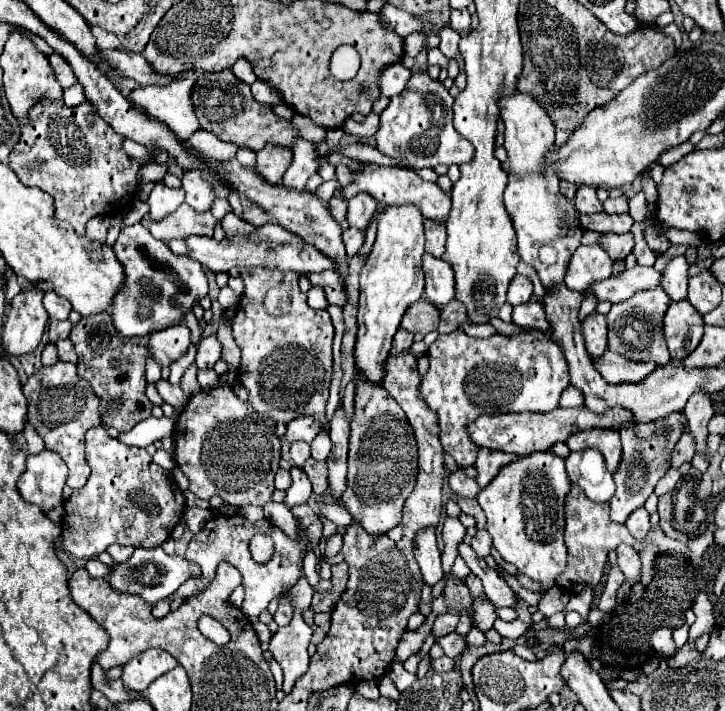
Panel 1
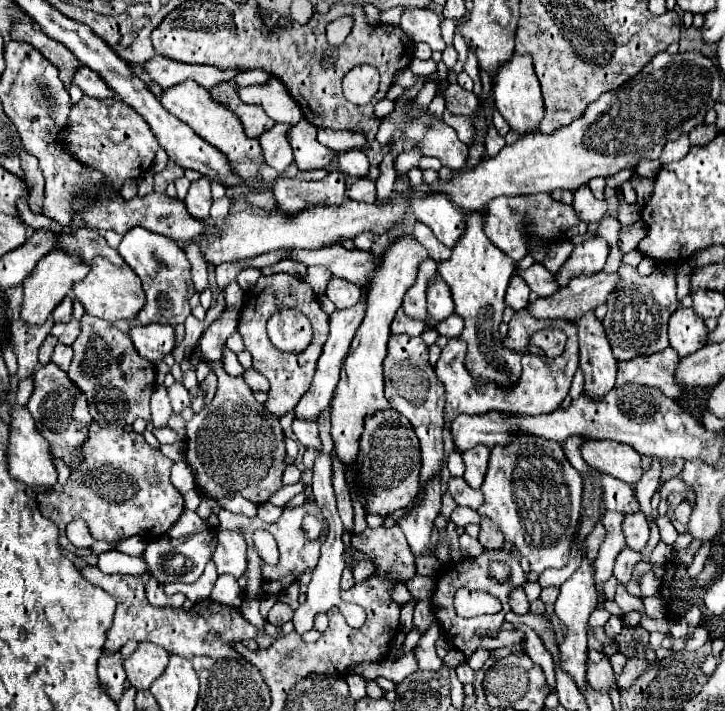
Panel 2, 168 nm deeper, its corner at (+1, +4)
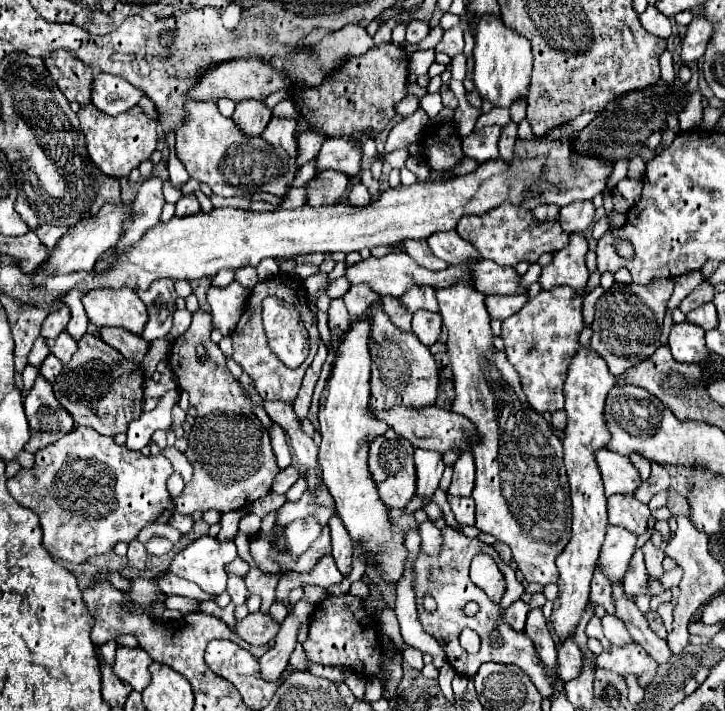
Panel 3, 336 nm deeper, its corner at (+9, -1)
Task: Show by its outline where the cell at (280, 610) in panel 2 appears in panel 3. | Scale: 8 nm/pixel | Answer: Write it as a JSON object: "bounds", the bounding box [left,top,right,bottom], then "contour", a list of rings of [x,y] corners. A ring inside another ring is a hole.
{"bounds":[232,612,280,646],"contour":[[[256,612],[256,614],[248,614],[244,620],[238,620],[232,626],[232,632],[236,632],[244,642],[252,646],[262,646],[268,644],[278,634],[278,628],[280,626],[272,622],[268,614]]]}

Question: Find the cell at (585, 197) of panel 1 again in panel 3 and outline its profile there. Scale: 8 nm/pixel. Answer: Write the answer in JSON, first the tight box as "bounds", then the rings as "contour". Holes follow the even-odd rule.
{"bounds":[558,202,594,234],"contour":[[[574,202],[560,208],[558,222],[566,234],[584,232],[594,222],[594,204],[592,202]]]}

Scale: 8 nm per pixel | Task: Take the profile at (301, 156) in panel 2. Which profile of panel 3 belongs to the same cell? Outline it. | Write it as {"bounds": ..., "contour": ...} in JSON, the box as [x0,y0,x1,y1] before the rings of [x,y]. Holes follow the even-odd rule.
{"bounds":[318,134,362,176],"contour":[[[362,134],[352,138],[328,138],[318,154],[318,170],[338,170],[348,176],[360,174]]]}

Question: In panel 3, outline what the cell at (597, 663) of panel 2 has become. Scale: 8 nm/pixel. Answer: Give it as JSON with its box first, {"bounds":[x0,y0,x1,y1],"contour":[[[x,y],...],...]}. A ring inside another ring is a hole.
{"bounds":[556,638,582,682],"contour":[[[572,638],[556,644],[558,648],[558,674],[564,682],[576,678],[582,670],[582,658],[580,658],[580,648]]]}

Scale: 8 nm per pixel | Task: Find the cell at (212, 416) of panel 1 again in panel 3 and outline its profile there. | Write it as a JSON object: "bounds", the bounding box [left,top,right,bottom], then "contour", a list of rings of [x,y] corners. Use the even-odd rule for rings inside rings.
{"bounds":[168,308,280,514],"contour":[[[198,308],[192,316],[190,328],[174,340],[168,356],[168,364],[174,372],[178,388],[188,392],[190,406],[198,410],[196,422],[188,432],[190,446],[186,450],[186,456],[194,466],[194,476],[184,486],[182,494],[174,498],[180,514],[192,514],[196,510],[230,512],[248,508],[254,500],[270,492],[274,476],[280,472],[270,446],[268,430],[256,418],[250,400],[244,396],[238,380],[226,368],[226,358],[218,344],[210,340],[210,332],[212,314]],[[198,344],[204,344],[208,350],[204,364],[196,356]]]}

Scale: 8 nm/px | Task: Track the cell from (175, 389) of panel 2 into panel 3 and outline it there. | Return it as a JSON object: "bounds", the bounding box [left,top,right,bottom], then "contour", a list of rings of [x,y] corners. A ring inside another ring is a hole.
{"bounds":[172,404,186,436],"contour":[[[176,404],[174,410],[172,410],[172,422],[174,422],[174,432],[176,432],[176,436],[184,436],[184,428],[182,428],[184,420],[186,420],[186,412]]]}

